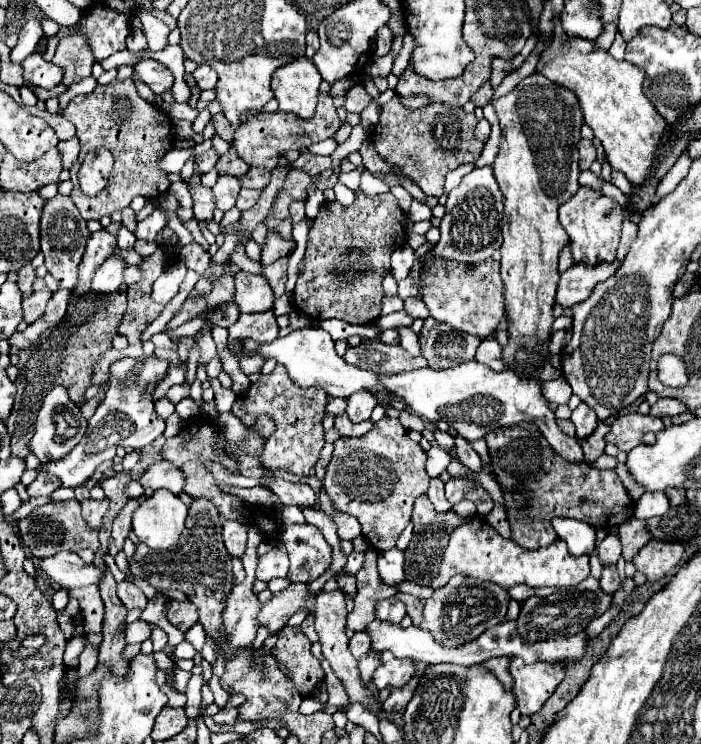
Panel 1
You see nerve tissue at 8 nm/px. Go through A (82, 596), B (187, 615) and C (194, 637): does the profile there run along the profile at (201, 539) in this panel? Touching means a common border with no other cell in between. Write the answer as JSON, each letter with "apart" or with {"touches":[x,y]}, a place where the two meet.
{"A":"apart","B":{"touches":[196,606]},"C":{"touches":[203,627]}}

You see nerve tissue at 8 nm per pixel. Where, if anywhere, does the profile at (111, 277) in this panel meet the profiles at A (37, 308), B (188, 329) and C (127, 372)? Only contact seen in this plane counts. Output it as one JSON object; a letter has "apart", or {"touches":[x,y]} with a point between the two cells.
{"A":"apart","B":"apart","C":"apart"}

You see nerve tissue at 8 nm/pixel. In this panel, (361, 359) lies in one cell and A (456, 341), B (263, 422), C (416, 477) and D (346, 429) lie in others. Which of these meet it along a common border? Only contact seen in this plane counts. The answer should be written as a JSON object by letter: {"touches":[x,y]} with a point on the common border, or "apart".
{"A":{"touches":[425,359]},"B":"apart","C":"apart","D":"apart"}

